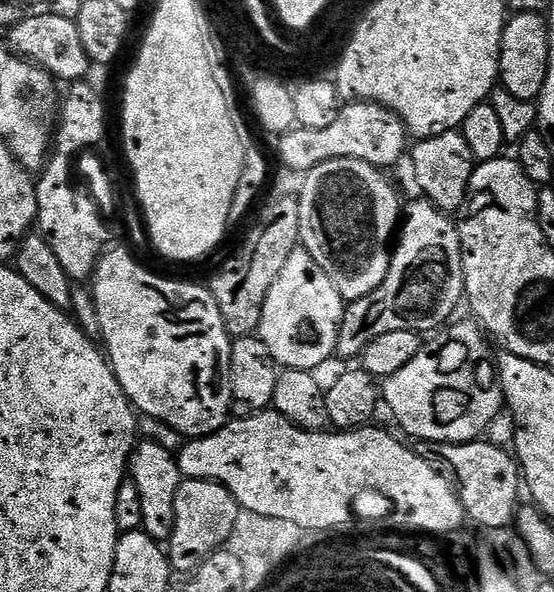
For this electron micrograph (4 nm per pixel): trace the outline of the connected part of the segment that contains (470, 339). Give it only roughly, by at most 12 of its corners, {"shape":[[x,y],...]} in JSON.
{"shape":[[455,321],[381,383],[418,442],[503,413],[483,327]]}

